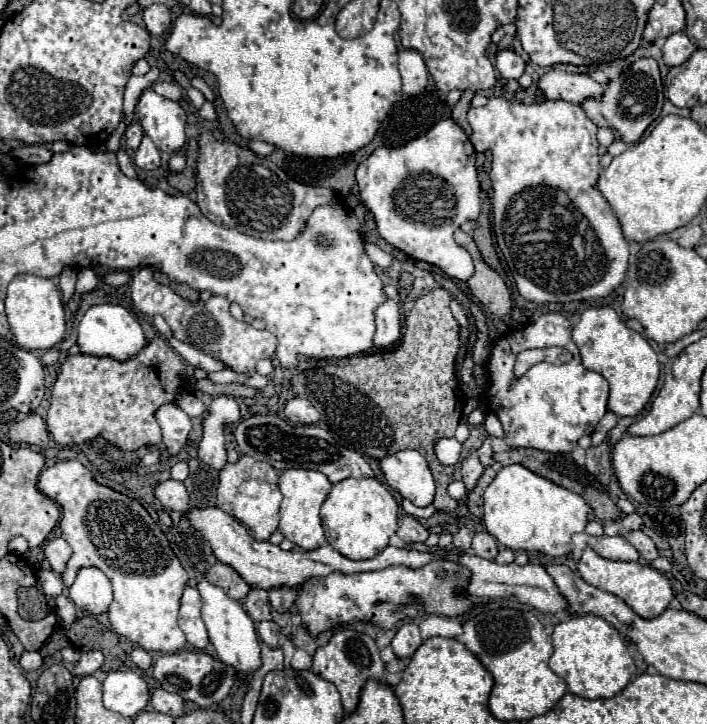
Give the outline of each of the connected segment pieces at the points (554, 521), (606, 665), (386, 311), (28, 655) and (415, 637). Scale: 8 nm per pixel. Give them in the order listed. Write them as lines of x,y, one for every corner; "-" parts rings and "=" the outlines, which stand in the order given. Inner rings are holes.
521,464
501,468
485,490
483,526
501,546
515,552
541,552
551,558
565,556
573,550
571,536
585,530
587,516
589,506
579,494
529,472
=
593,614
571,616
567,622
555,624
551,638
555,652
549,660
549,666
567,682
569,692
577,696
591,700
613,698
629,684
631,676
635,674
635,662
621,634
599,616
=
387,300
377,308
377,332
375,332
375,346
393,346
401,338
401,312
395,300
=
25,650
19,662
21,662
21,666
23,666
25,670
33,670
33,668
41,668
41,664
43,664
43,658
41,658
41,654
39,654
37,650
33,650
33,652
=
409,622
409,624
403,624
397,630
391,646
393,646
393,650
399,658
409,658
409,656
415,654
415,650
421,646
421,642
423,640
421,640
421,634
419,634
419,626

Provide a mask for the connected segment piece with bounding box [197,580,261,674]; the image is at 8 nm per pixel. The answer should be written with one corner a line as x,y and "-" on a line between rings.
203,580
197,586
201,598
203,598
203,606
201,606
201,614
203,614
203,622
207,626
209,632
209,640
217,650
217,656
221,662
237,668
239,674
251,674
261,666
261,658
259,658
259,640
257,640
257,632
255,632
255,624
249,618
249,614
243,610
243,606
235,600
231,600
223,588

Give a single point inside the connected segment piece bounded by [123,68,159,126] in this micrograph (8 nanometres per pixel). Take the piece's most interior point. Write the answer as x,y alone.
136,85

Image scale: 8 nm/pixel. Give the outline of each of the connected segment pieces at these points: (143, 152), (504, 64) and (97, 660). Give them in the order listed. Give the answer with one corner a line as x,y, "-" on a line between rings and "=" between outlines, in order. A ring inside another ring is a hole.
143,136
141,146
135,150
135,158
133,158
135,166
141,170
155,170
161,166
161,156
159,150
155,148
155,144
151,142
149,136
=
501,50
501,52
497,54
495,68
499,70
501,78
505,78
505,80
509,80
509,78
517,80
517,78
523,74
523,70
525,70
525,62
523,62
523,58
521,58
519,54
515,54
513,50
=
99,650
83,652
83,654
81,654
81,660
75,664
73,674
75,674
75,676
89,676
89,674
93,674
95,670
99,670
101,664
103,664
103,652
99,652

